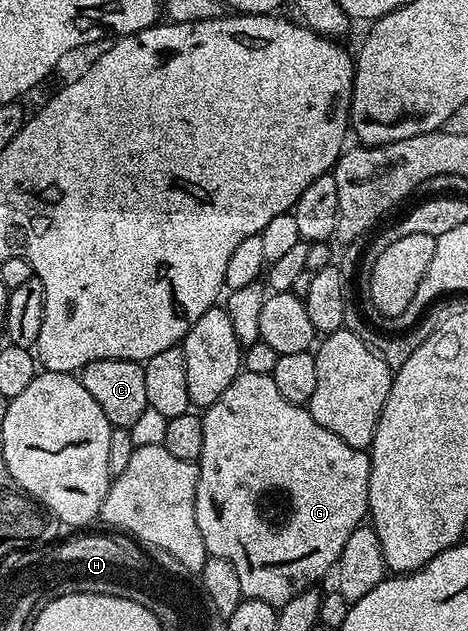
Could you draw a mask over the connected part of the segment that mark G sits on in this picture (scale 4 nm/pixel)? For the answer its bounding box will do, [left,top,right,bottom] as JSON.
[196,372,371,607]

